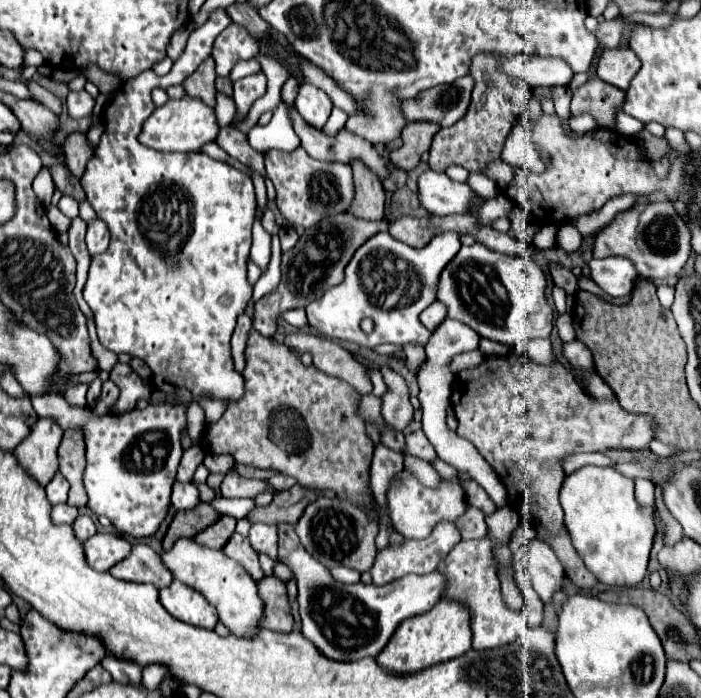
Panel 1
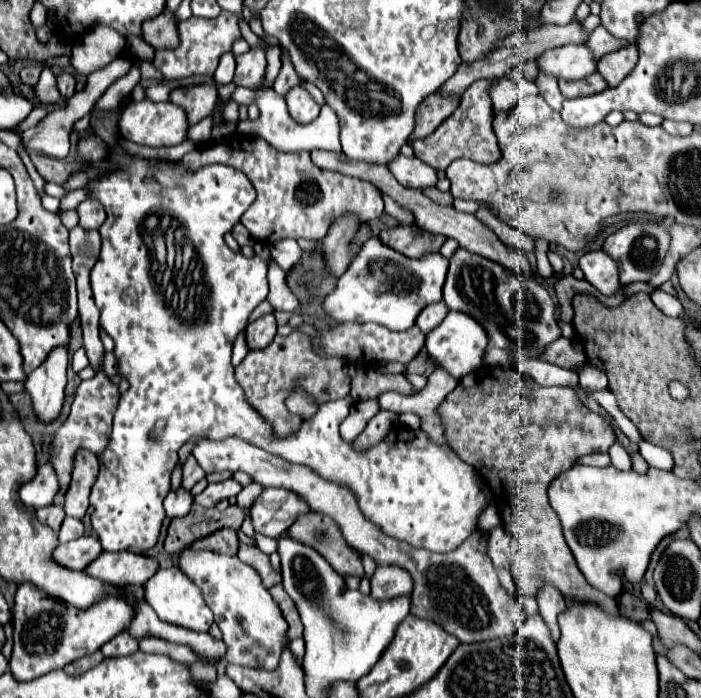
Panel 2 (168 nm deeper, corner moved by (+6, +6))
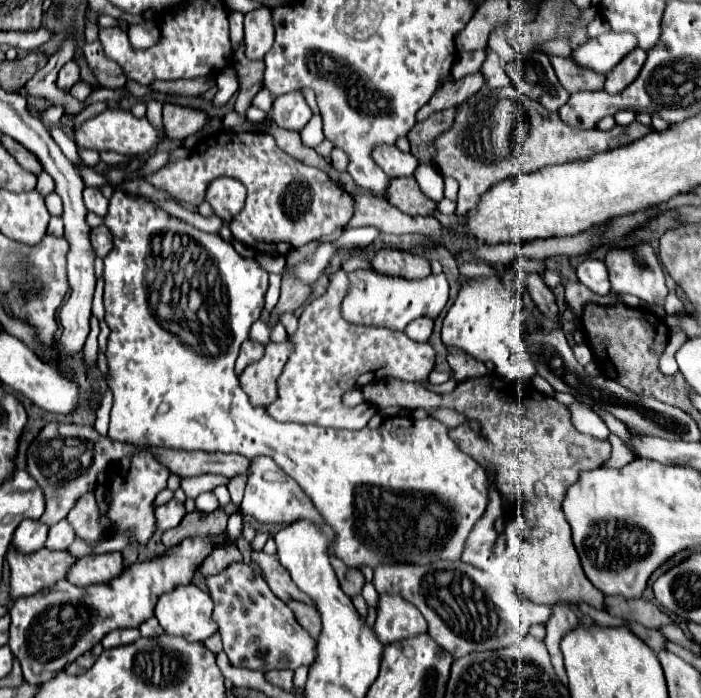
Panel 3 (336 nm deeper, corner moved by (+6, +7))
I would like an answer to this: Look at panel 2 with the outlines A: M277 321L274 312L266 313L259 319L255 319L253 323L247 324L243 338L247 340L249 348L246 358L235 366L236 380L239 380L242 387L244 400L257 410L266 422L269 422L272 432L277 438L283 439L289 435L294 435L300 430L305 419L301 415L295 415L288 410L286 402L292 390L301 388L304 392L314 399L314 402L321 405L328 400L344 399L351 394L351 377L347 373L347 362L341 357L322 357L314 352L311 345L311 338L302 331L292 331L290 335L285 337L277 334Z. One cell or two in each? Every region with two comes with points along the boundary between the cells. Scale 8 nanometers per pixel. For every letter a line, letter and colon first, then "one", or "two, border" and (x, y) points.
A: two, border (276, 333), (265, 346), (249, 349)

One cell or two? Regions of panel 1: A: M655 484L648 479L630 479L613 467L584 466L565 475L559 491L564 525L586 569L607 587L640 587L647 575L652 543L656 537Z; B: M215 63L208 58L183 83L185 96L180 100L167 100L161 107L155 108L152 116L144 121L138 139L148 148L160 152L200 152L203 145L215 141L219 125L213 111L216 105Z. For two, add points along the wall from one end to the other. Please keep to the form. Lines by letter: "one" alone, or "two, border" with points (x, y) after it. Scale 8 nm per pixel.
A: two, border (635, 479), (635, 498), (643, 505), (650, 505), (654, 508)
B: two, border (185, 96), (197, 97), (212, 108)

